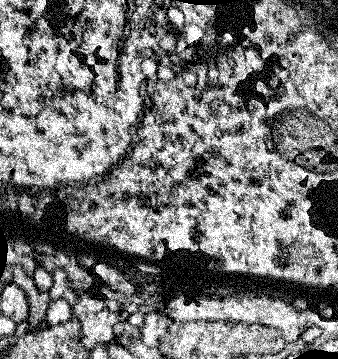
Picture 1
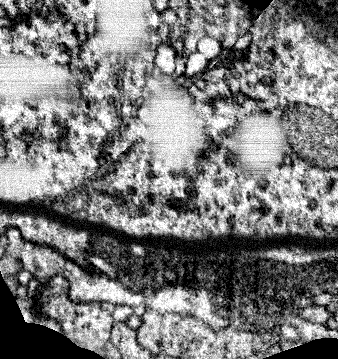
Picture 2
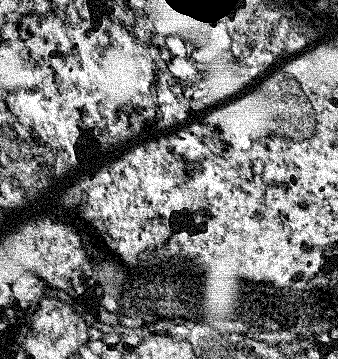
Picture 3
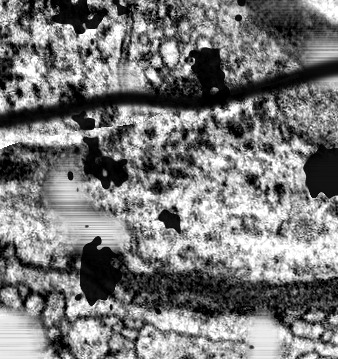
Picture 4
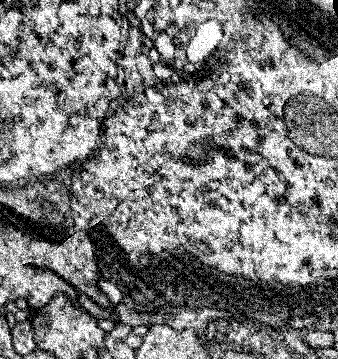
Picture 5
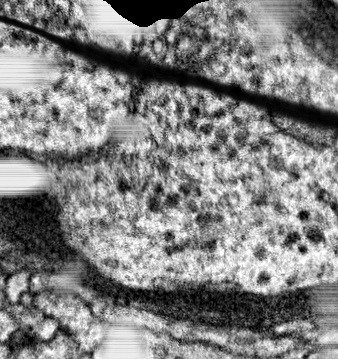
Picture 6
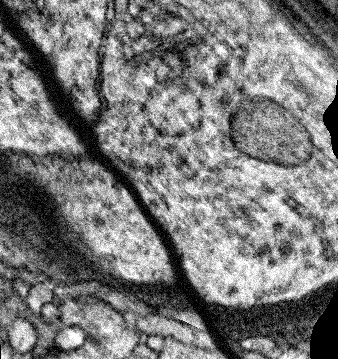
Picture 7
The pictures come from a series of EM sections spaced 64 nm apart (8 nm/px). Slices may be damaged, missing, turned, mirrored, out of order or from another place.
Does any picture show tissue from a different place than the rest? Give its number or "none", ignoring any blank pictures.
none

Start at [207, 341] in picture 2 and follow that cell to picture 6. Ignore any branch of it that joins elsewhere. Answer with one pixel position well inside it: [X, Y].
[167, 358]

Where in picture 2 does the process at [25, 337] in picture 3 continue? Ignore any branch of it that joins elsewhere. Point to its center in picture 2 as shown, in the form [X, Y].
[86, 323]

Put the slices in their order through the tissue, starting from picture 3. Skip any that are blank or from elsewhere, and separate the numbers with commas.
3, 5, 2, 4, 1, 7, 6

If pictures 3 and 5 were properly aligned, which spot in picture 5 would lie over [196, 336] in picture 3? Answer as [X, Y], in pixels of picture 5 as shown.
[201, 321]

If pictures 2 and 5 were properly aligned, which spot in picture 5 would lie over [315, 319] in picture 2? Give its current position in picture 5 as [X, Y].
[314, 340]

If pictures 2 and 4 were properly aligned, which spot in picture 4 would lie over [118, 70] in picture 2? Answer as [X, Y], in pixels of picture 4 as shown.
[120, 69]

